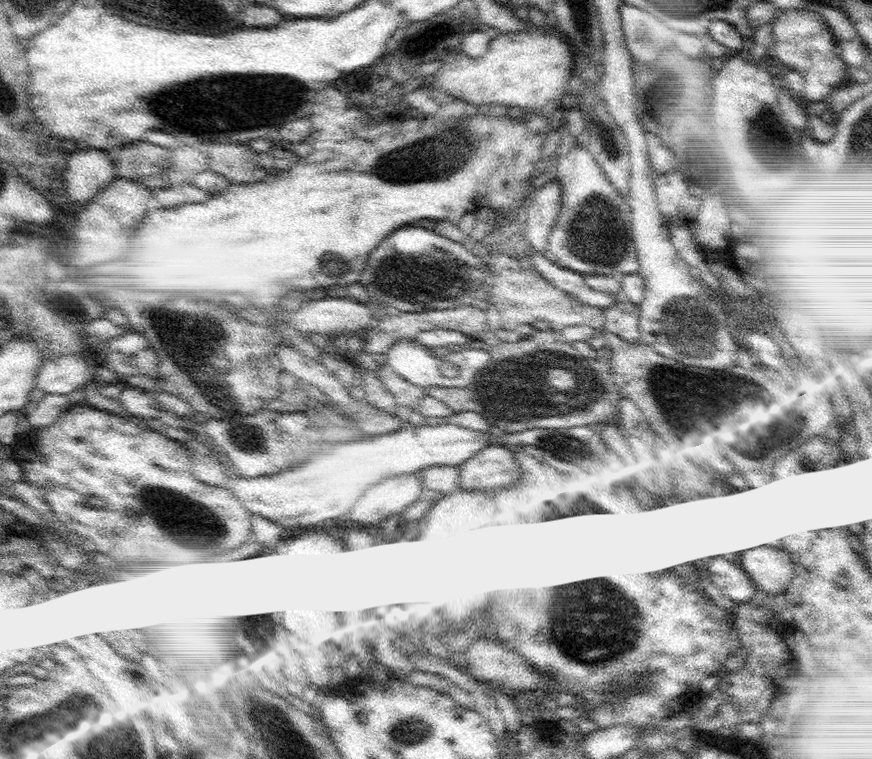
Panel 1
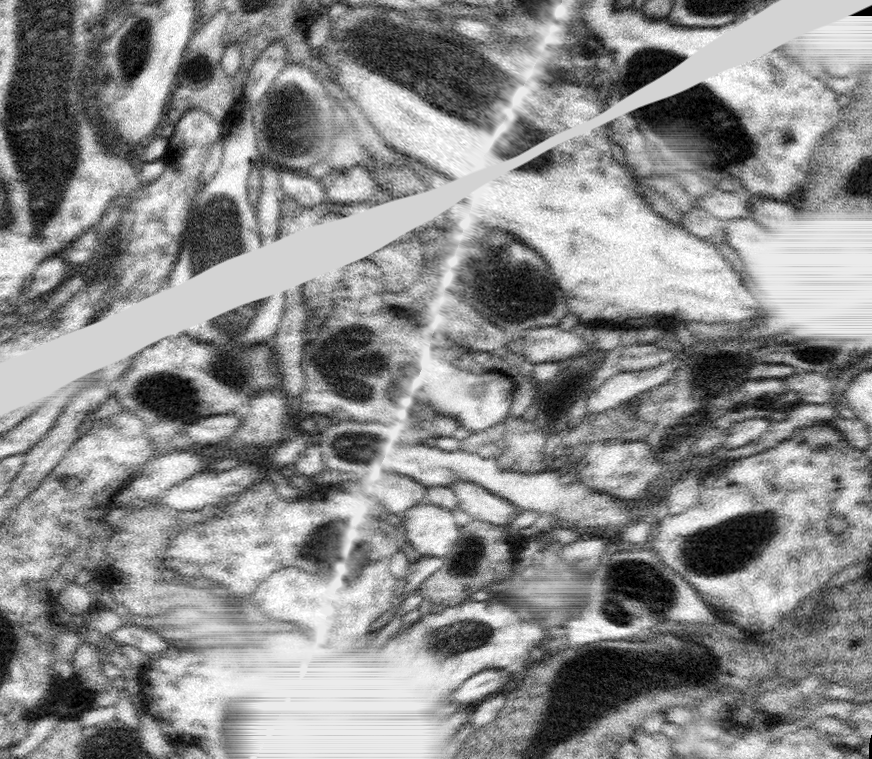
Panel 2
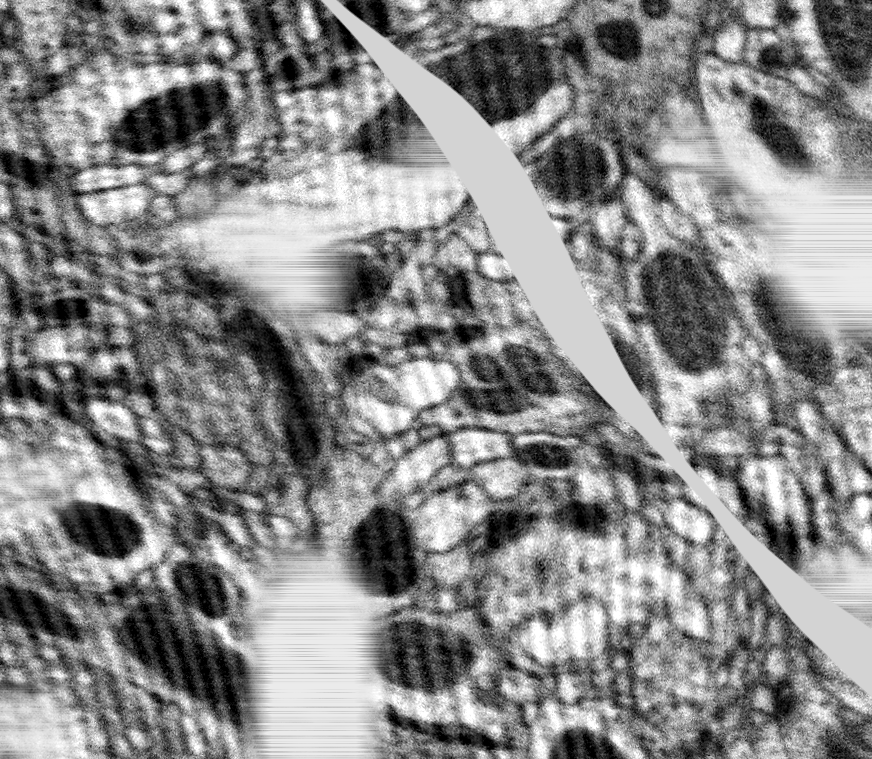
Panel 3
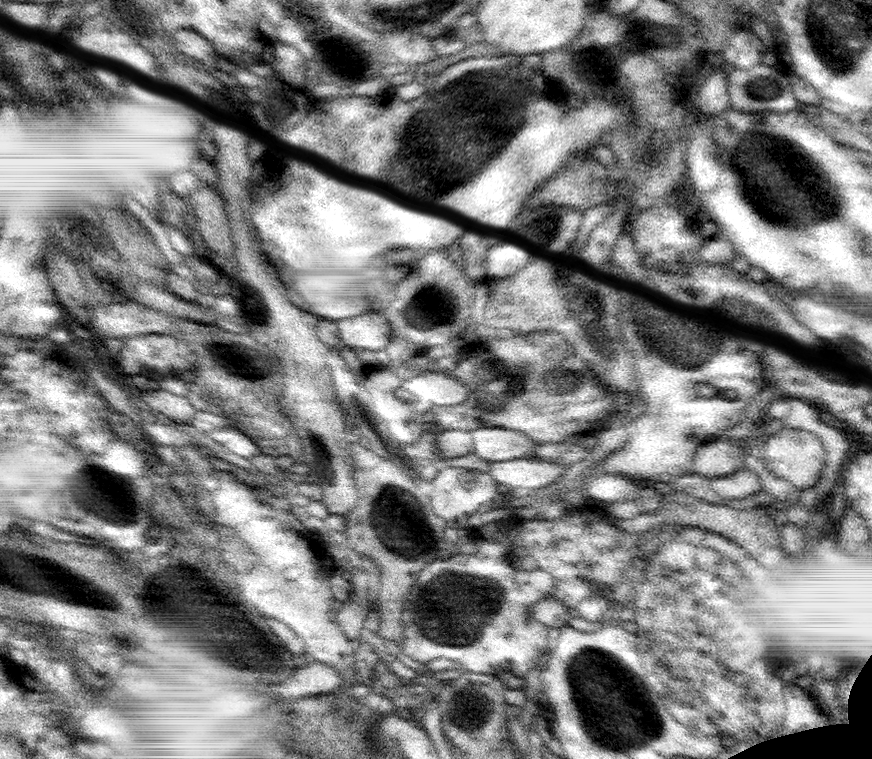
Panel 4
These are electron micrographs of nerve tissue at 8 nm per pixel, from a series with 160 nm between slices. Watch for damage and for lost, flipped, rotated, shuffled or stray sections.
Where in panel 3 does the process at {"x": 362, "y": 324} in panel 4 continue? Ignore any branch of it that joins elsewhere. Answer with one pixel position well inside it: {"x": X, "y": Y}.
{"x": 335, "y": 327}

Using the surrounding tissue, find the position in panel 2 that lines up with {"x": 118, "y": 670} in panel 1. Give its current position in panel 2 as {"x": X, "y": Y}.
{"x": 765, "y": 717}

